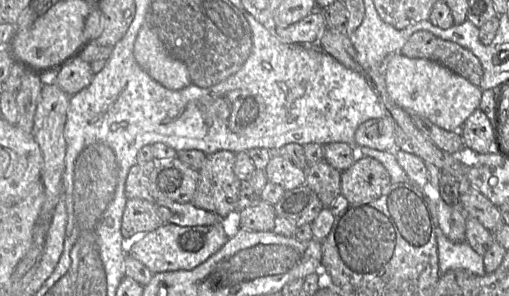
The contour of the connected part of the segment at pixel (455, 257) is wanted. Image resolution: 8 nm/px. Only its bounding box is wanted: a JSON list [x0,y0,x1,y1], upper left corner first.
[435,227,486,276]

